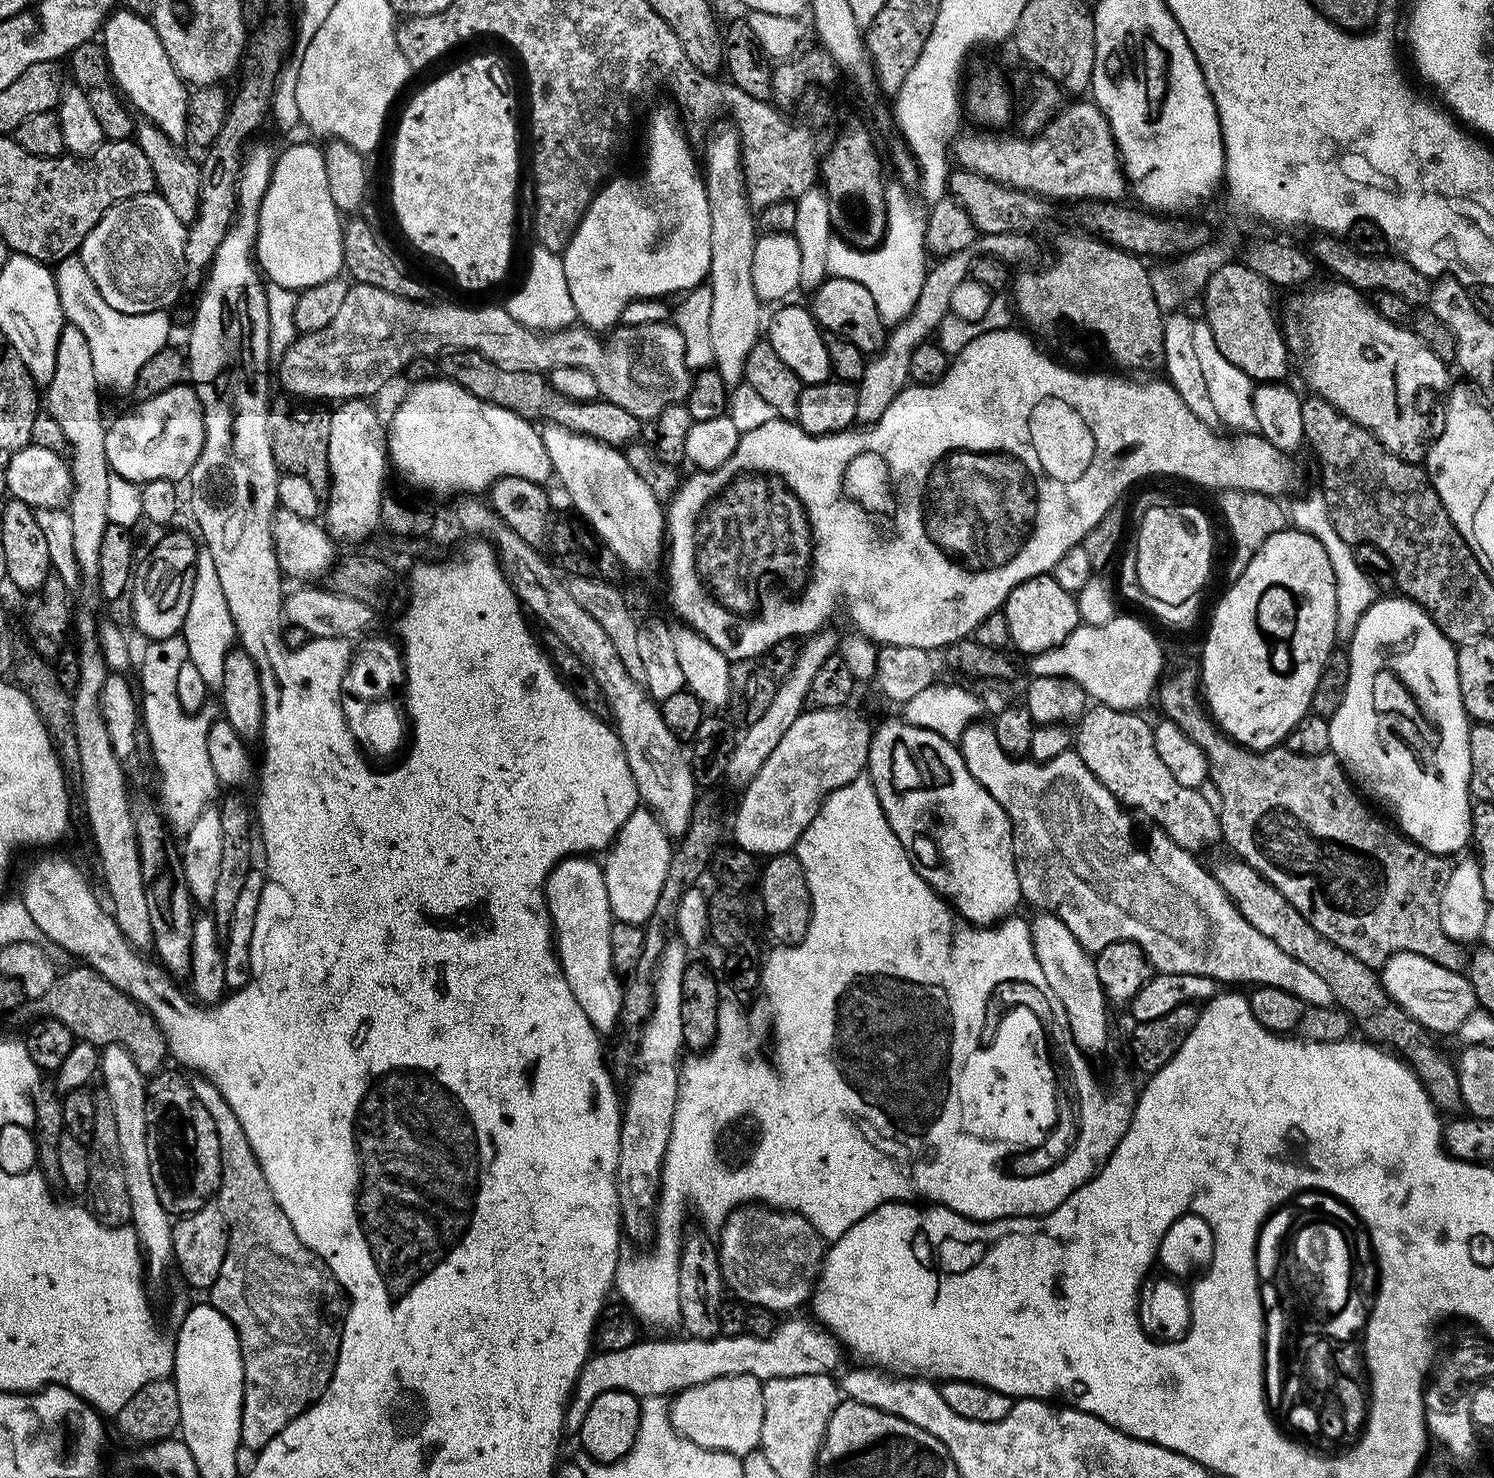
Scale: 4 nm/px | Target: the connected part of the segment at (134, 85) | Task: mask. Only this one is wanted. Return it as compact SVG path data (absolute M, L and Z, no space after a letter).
M127 10L113 11L104 21L102 43L108 67L112 69L112 79L127 103L137 113L140 111L147 123L158 126L166 138L183 145L189 139L186 118L190 92L186 81L174 70L151 19Z

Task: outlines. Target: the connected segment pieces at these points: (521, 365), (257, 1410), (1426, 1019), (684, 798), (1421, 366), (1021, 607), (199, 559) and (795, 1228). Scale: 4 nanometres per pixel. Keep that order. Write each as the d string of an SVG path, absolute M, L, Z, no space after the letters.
M353 283L348 289L346 298L343 299L342 306L339 307L338 314L331 319L330 324L323 326L321 329L313 332L305 332L297 335L292 341L292 345L284 351L283 356L279 357L280 364L280 384L286 391L290 392L293 397L303 398L308 402L343 402L346 400L355 400L357 398L372 398L372 395L383 386L387 380L392 380L395 376L399 377L403 373L404 368L418 356L427 356L431 358L439 357L446 352L477 352L486 358L490 358L490 362L494 362L494 366L502 366L502 370L530 370L531 372L551 373L554 368L581 368L586 370L586 374L590 374L590 378L594 378L594 382L598 386L600 396L603 399L614 402L614 406L622 406L622 410L630 410L630 414L634 414L641 422L655 421L658 414L662 414L662 410L666 410L666 406L671 404L685 403L692 389L693 369L688 367L686 362L686 346L682 334L671 322L665 324L628 324L617 326L603 336L592 331L591 328L583 326L569 326L566 328L558 328L555 332L542 332L535 328L527 328L518 323L514 318L510 318L507 307L500 306L495 308L494 305L488 304L485 308L463 308L460 304L432 304L428 300L411 300L410 298L402 298L398 294L389 294L387 290L378 290L378 286L366 286L365 284Z
M196 1078L191 1081L194 1094L216 1123L218 1146L222 1150L222 1178L218 1203L228 1223L228 1249L222 1258L222 1270L210 1290L210 1302L234 1326L242 1350L244 1363L244 1401L240 1419L240 1442L257 1450L265 1448L291 1420L298 1418L318 1399L330 1382L340 1353L340 1330L342 1327L342 1289L330 1266L314 1250L310 1250L294 1234L290 1218L278 1206L262 1174L262 1166L250 1148L242 1122L230 1110L230 1102L222 1096L218 1086L209 1080Z
M1413 951L1394 953L1381 965L1378 975L1386 992L1432 1034L1459 1033L1462 1022L1466 1022L1468 1015L1478 1007L1474 990L1463 971L1438 966L1438 962L1430 962L1430 958L1422 958L1422 954Z
M460 501L456 506L456 522L468 536L490 538L500 568L511 582L521 605L552 631L556 636L554 638L566 645L594 674L598 686L602 687L609 711L611 715L614 714L614 727L627 756L627 764L632 769L641 801L655 812L671 839L681 839L689 828L693 806L698 799L698 785L693 778L691 763L685 751L684 754L682 752L681 741L667 729L659 705L626 670L606 630L575 601L565 579L558 576L559 571L550 562L548 564L540 550L524 542L487 503Z
M1331 282L1332 284L1324 284L1321 288L1317 286L1309 287L1307 290L1297 291L1288 300L1288 313L1282 319L1282 332L1288 342L1289 353L1300 355L1300 372L1304 375L1304 380L1308 383L1307 391L1309 393L1320 396L1329 404L1334 406L1346 418L1350 418L1354 422L1358 422L1358 426L1362 426L1367 432L1373 432L1382 442L1382 446L1386 446L1394 454L1398 454L1398 458L1409 460L1412 464L1420 464L1426 456L1426 445L1429 443L1428 436L1428 415L1432 412L1432 403L1435 402L1436 396L1443 397L1449 391L1448 384L1448 368L1440 361L1440 356L1432 348L1424 345L1424 340L1420 336L1415 336L1411 332L1411 327L1401 326L1390 322L1386 318L1382 318L1382 314L1376 308L1375 303L1370 302L1369 297L1361 292L1358 288L1351 288L1349 284L1343 282Z
M1052 574L1035 576L1014 586L1003 602L1002 611L1006 626L1010 626L1011 647L1024 652L1025 657L1037 656L1066 642L1068 635L1082 622L1077 597L1064 590Z
M206 550L201 551L196 557L192 597L190 606L182 618L182 624L182 635L186 640L186 646L189 647L189 661L198 666L198 674L206 678L219 678L224 670L226 654L234 647L238 629L226 606L226 594L222 594L222 582L218 582L218 570L214 570L214 558L210 558Z
M759 1202L745 1204L736 1209L719 1229L718 1259L720 1274L727 1287L737 1292L745 1305L768 1308L774 1314L788 1312L799 1304L807 1305L812 1289L820 1274L820 1265L826 1255L826 1241L820 1237L818 1230L810 1226L806 1217L796 1212L782 1212L779 1208L770 1208Z

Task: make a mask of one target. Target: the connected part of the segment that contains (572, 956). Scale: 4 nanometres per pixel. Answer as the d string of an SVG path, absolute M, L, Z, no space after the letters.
M584 854L566 856L563 860L559 860L548 872L544 883L544 898L548 901L548 915L552 917L556 959L559 960L560 968L564 971L566 982L570 982L570 990L574 998L578 998L578 1006L586 1010L586 1018L590 1018L596 1031L607 1034L621 1027L620 1015L624 1005L624 984L621 973L617 972L610 958L610 930L614 917L606 894L604 869L599 863L595 864L592 860L595 859Z

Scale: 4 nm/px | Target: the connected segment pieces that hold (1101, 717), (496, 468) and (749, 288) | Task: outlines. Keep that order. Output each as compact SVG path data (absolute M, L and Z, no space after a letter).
M1096 704L1089 707L1084 715L1080 717L1074 728L1074 751L1076 755L1082 758L1082 762L1114 794L1114 798L1120 801L1125 808L1140 812L1149 812L1152 820L1177 844L1180 848L1192 852L1188 854L1200 854L1203 848L1208 848L1211 844L1220 844L1222 837L1220 834L1220 817L1217 809L1202 798L1199 788L1182 786L1174 774L1170 774L1162 763L1162 758L1158 755L1158 750L1154 750L1153 725L1147 724L1135 711L1124 712L1120 708L1108 708L1104 704Z
M443 378L417 383L408 389L408 397L397 406L392 421L389 419L386 424L386 455L391 467L397 468L411 487L436 494L432 492L460 492L463 488L488 490L502 476L517 476L543 485L553 479L552 463L533 421L523 420L502 406L482 402L474 398L474 394Z
M727 126L721 132L716 132L712 136L712 141L708 144L708 154L706 162L703 161L703 177L704 189L708 195L710 202L710 270L708 271L708 280L713 290L713 302L709 308L709 346L712 348L712 364L718 374L722 374L722 382L726 382L726 386L731 390L737 388L738 385L745 383L744 371L746 370L746 358L750 358L750 350L754 350L756 344L762 340L762 320L760 324L760 307L762 301L760 296L754 290L754 278L752 277L752 263L754 262L754 250L756 249L756 241L758 239L758 220L754 215L754 209L748 202L748 188L744 185L744 162L740 150L740 133L735 127Z

